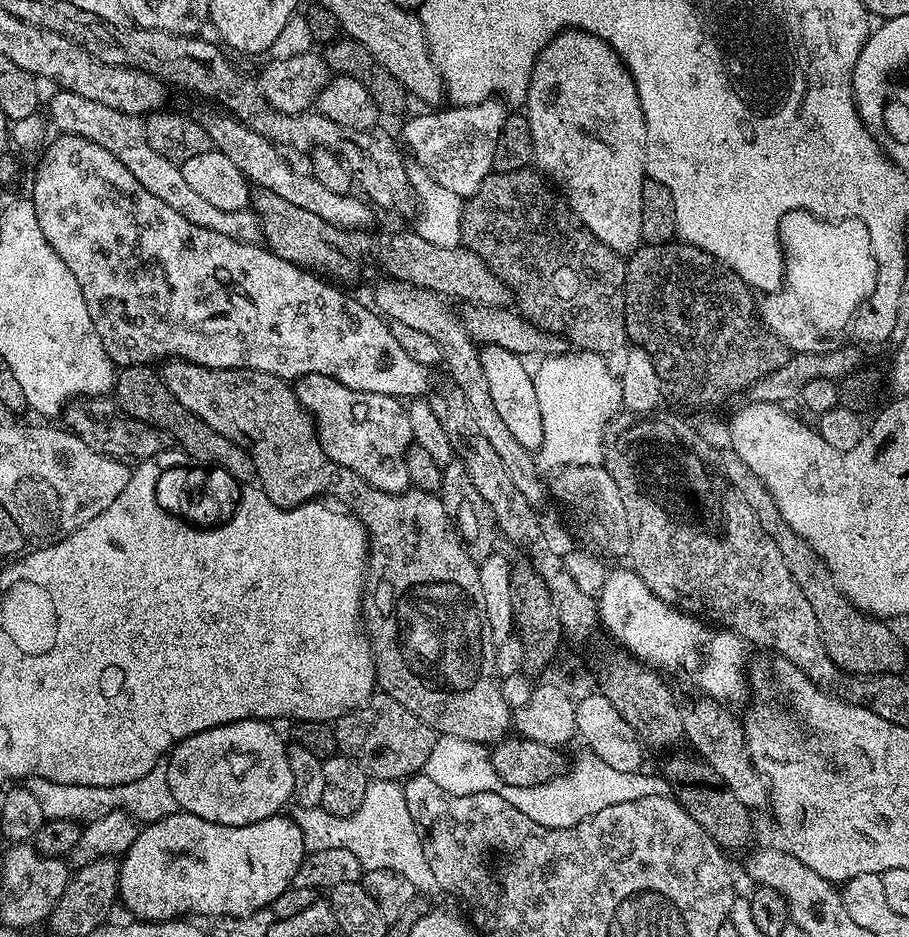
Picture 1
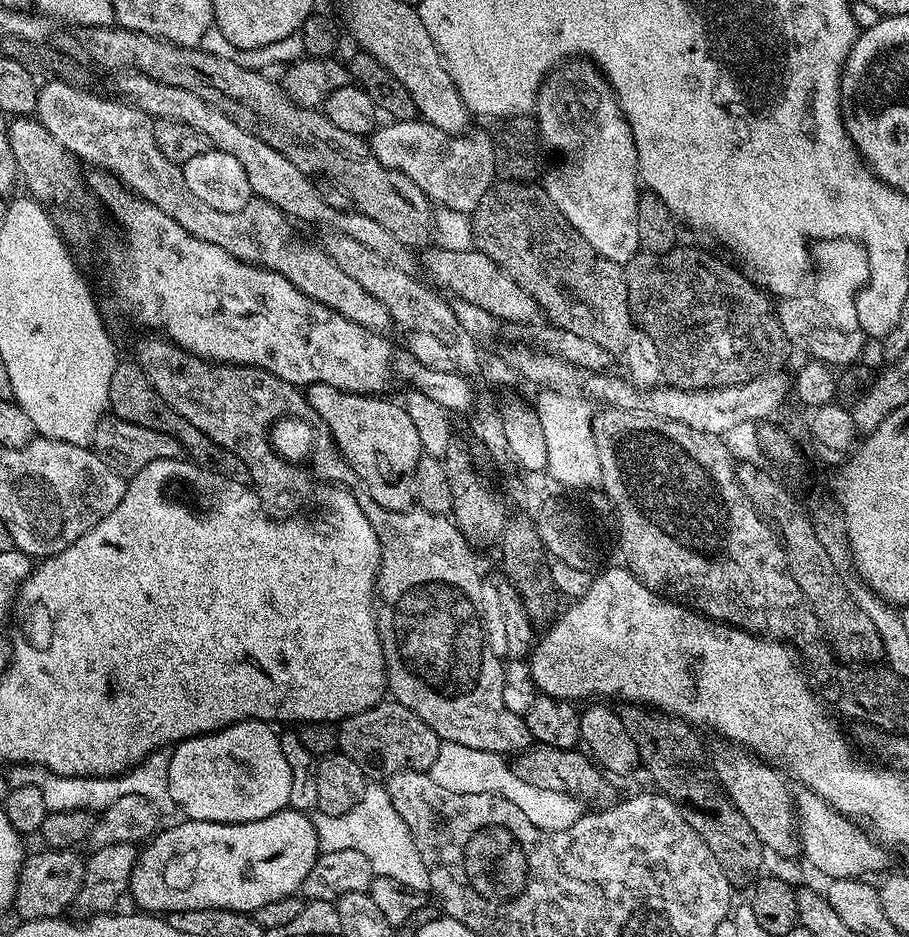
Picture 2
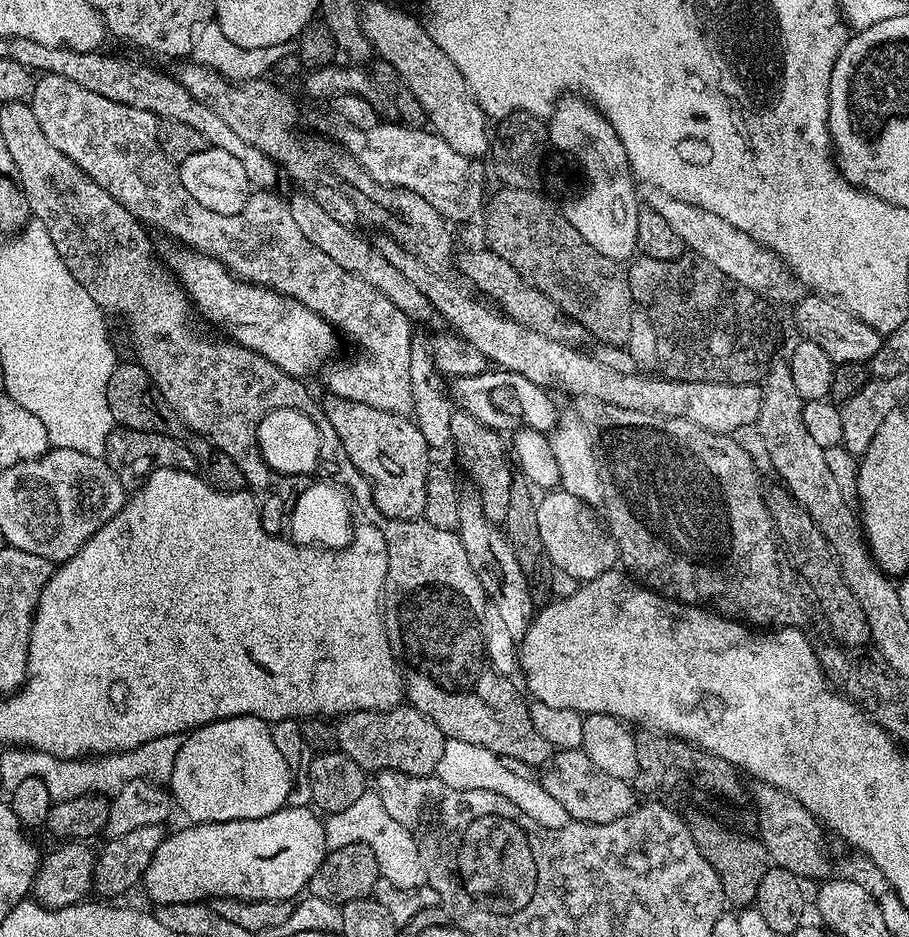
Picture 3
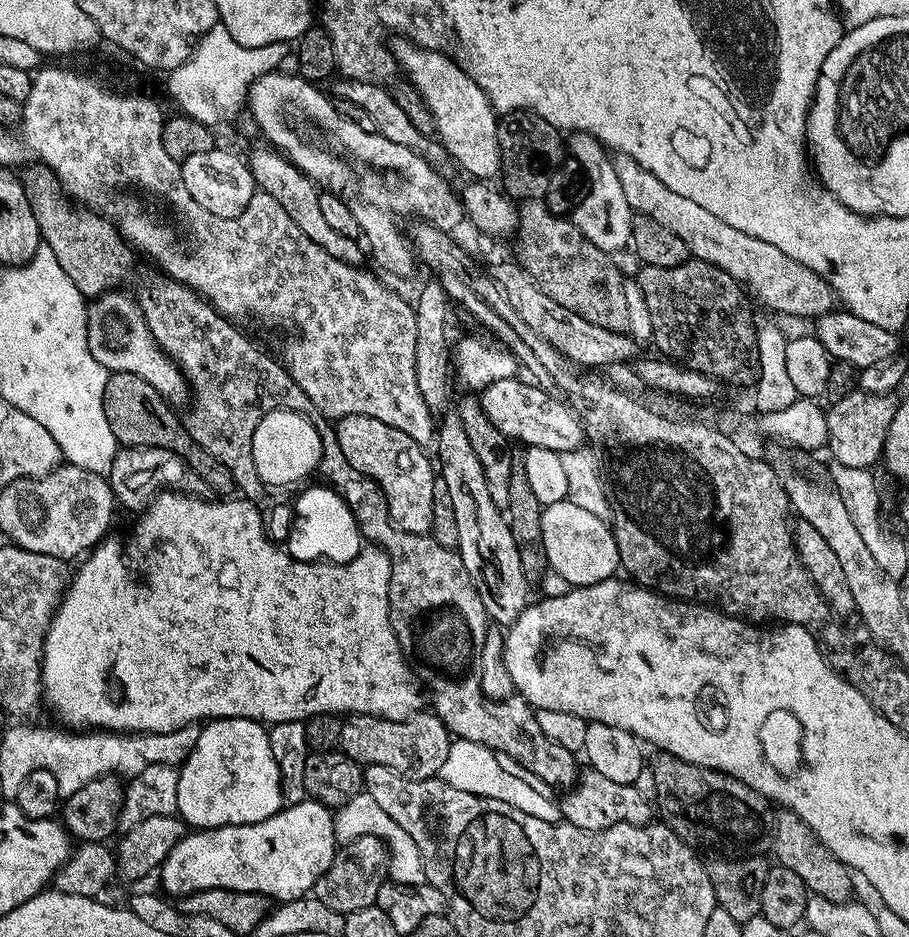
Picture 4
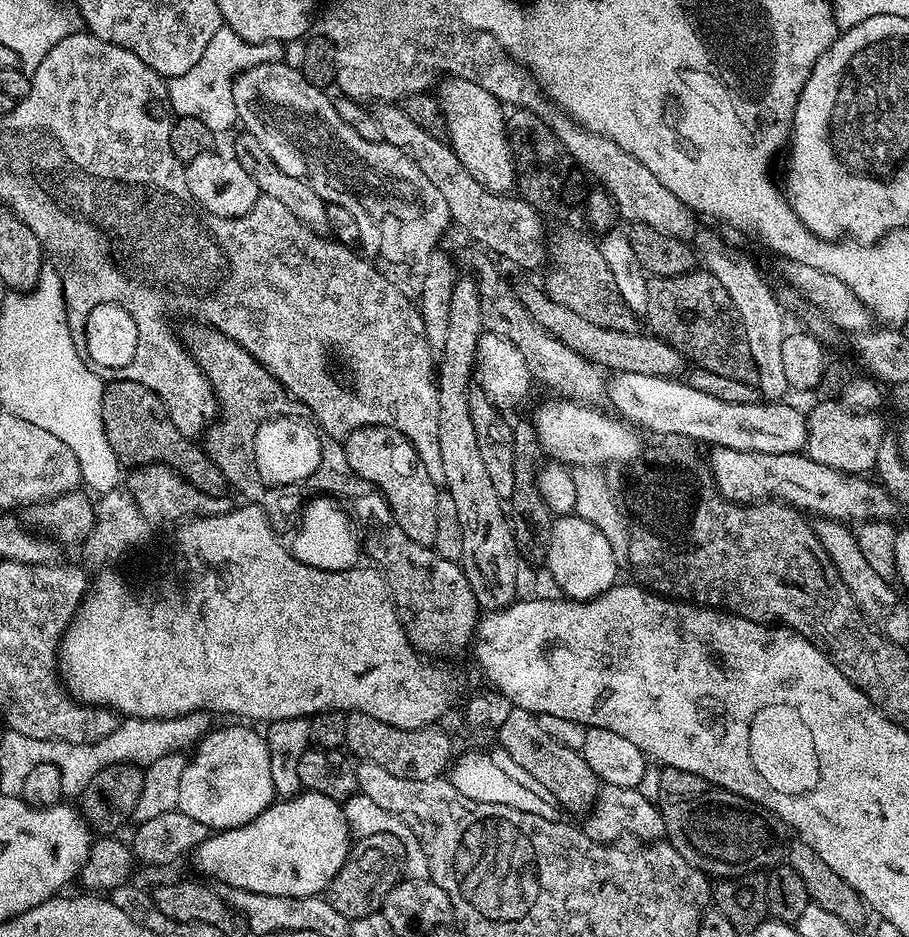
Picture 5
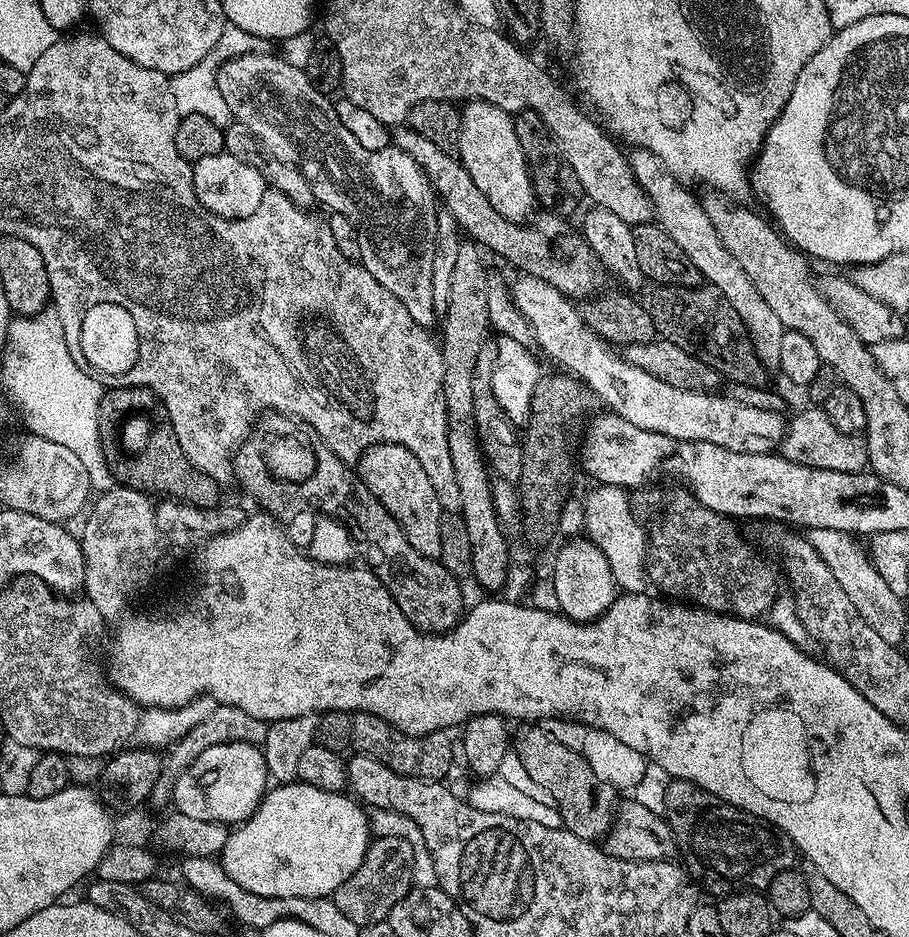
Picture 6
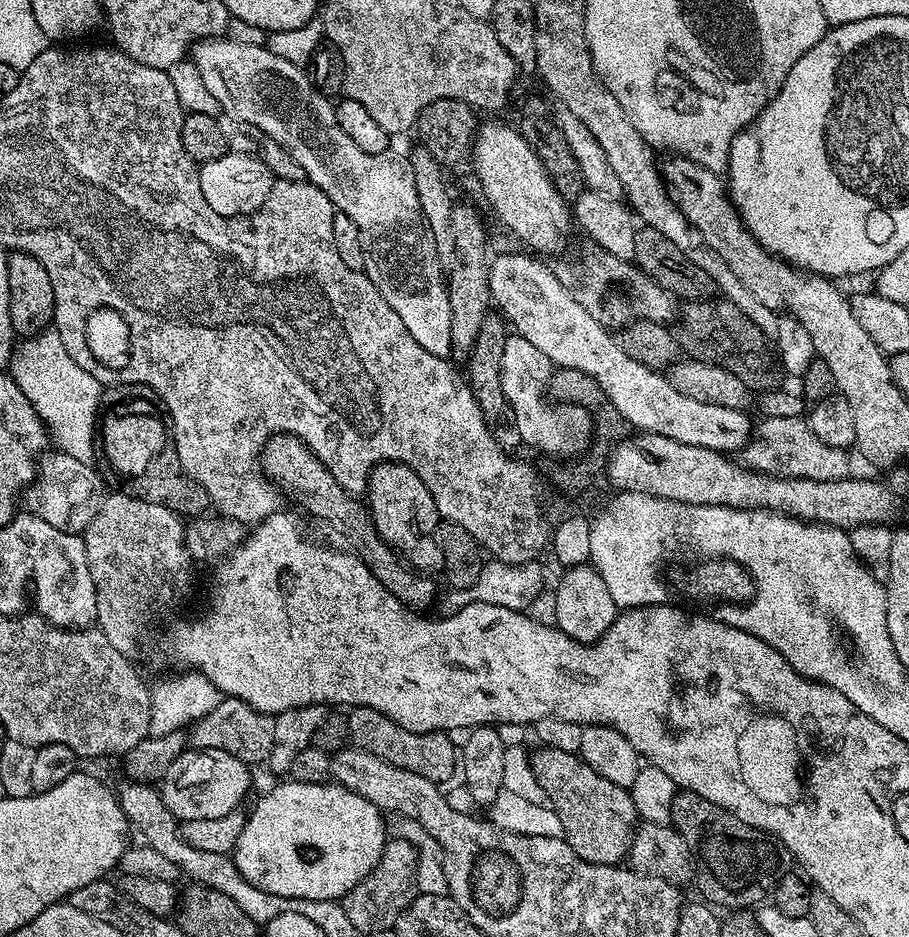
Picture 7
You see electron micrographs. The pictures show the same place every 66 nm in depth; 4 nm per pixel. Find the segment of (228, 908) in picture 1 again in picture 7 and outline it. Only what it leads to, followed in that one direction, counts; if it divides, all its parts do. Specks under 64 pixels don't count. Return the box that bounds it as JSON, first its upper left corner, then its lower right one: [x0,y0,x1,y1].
[234,779,386,901]

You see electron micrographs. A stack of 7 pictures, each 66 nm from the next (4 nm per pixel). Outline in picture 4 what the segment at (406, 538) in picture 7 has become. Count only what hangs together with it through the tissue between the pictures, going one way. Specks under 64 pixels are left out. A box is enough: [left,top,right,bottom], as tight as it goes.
[334,414,438,536]

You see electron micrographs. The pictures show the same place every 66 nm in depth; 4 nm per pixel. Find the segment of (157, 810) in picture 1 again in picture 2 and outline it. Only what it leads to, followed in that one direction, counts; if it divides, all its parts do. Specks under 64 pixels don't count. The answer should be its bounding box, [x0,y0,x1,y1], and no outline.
[6,750,170,814]

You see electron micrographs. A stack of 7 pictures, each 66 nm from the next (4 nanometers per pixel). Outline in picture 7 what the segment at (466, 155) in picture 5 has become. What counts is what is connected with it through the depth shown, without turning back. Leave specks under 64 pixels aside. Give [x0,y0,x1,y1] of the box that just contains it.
[472,123,574,258]

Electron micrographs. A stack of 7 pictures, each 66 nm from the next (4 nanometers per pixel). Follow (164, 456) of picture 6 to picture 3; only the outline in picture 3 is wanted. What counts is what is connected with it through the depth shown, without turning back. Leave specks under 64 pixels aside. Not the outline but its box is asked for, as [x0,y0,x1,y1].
[106,362,245,492]

